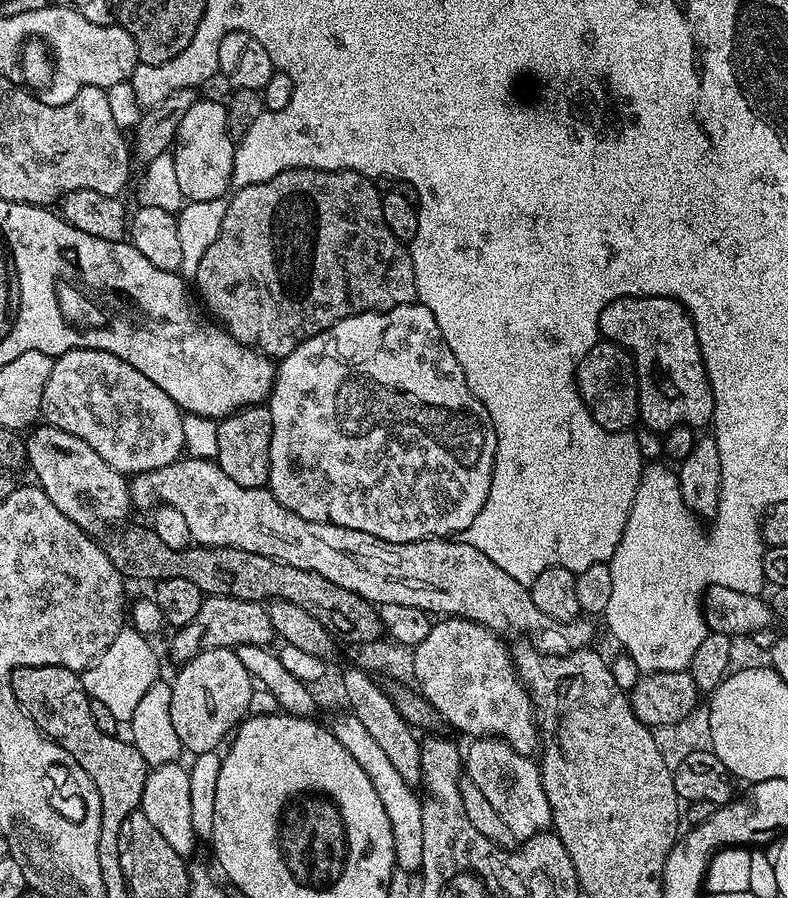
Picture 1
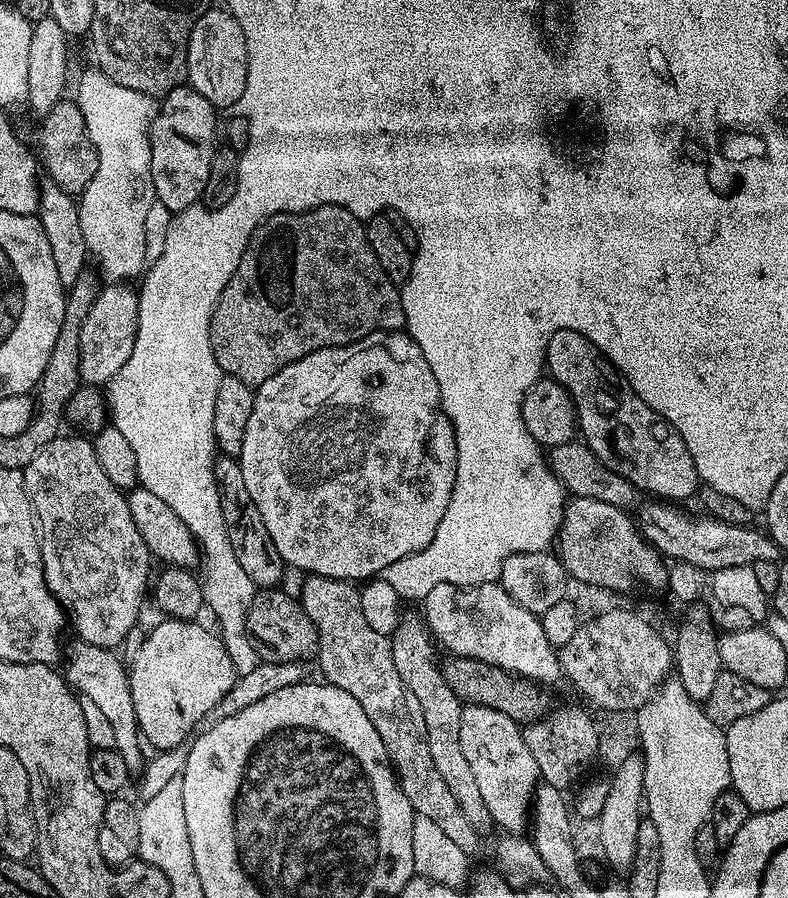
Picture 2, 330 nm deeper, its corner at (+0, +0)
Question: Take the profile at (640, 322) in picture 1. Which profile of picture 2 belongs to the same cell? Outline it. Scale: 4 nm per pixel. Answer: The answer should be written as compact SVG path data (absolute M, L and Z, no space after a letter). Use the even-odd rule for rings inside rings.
M558 330L554 338L550 338L546 350L546 372L570 394L576 407L579 435L610 471L629 480L641 493L649 492L652 495L649 497L659 498L664 502L682 502L678 500L697 495L702 481L696 472L694 458L690 458L690 450L686 450L686 442L676 433L674 426L670 426L670 422L666 422L658 413L650 410L650 406L639 400L631 388L622 387L620 373L585 336L574 330Z

